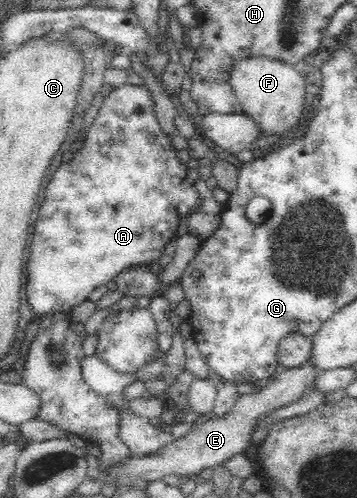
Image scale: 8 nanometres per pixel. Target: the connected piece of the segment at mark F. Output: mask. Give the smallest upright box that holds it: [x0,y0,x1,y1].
[228,56,309,134]

